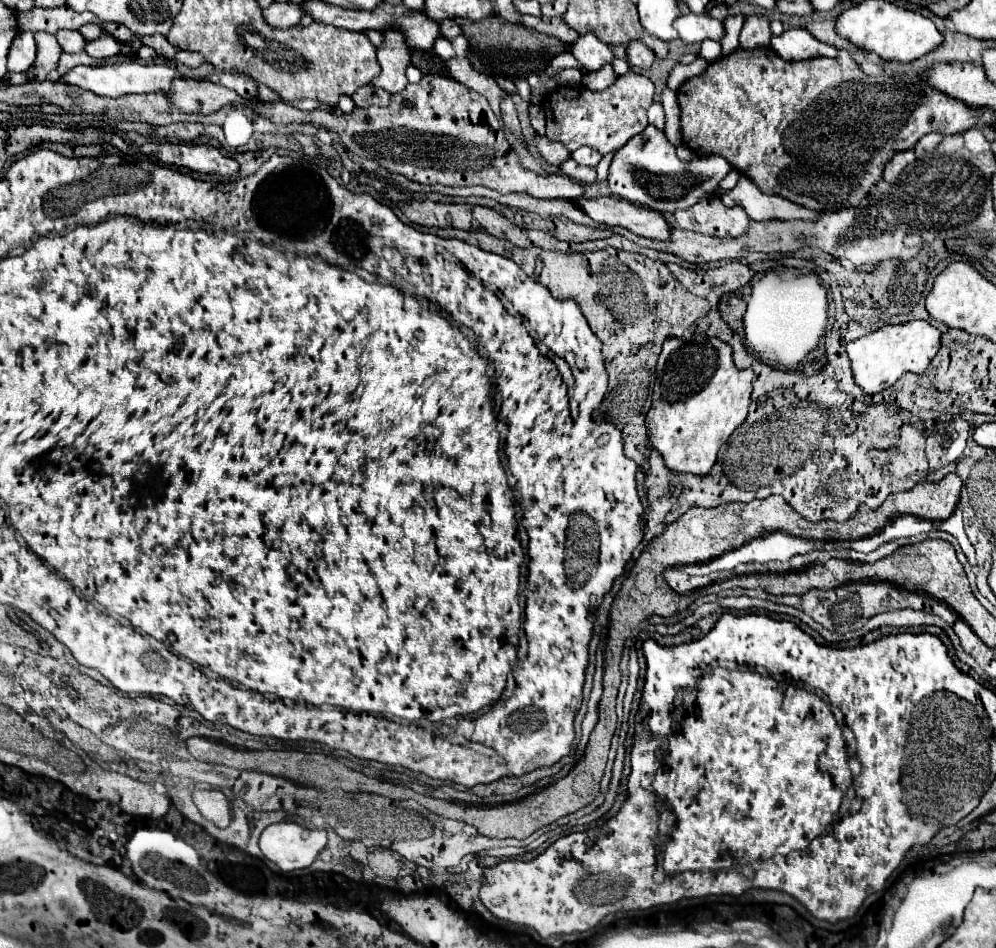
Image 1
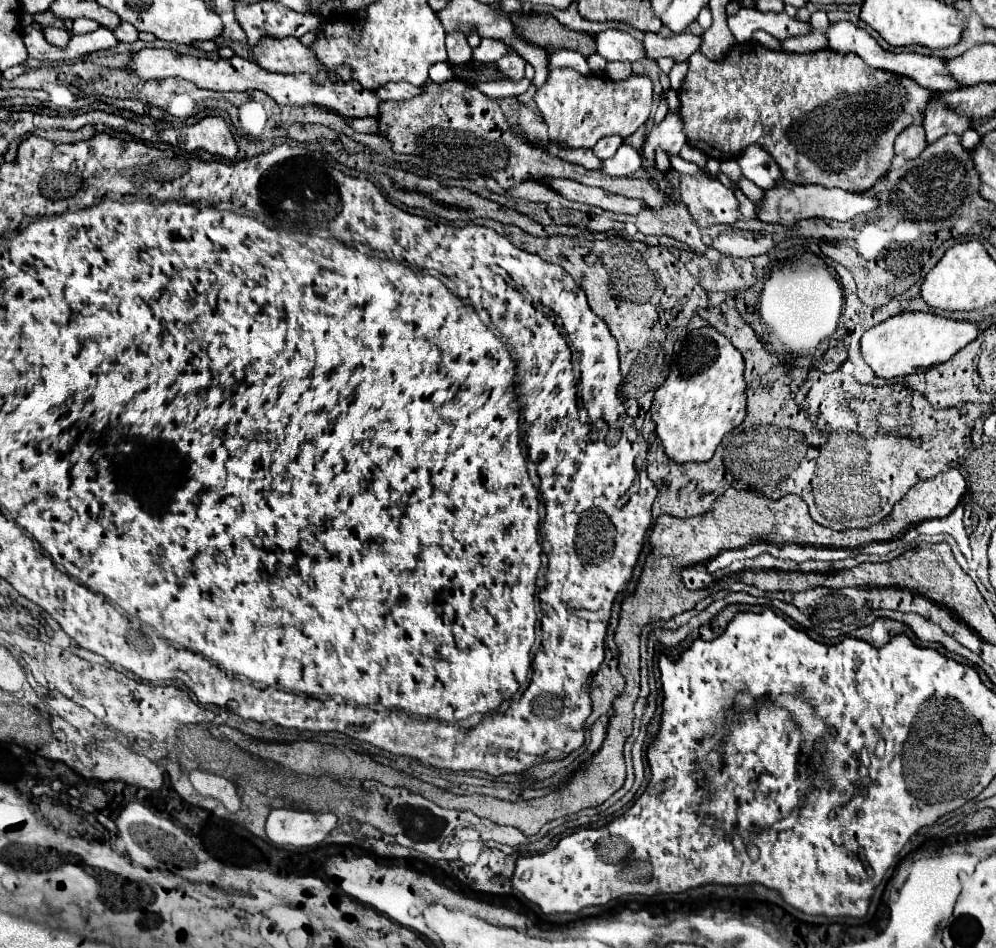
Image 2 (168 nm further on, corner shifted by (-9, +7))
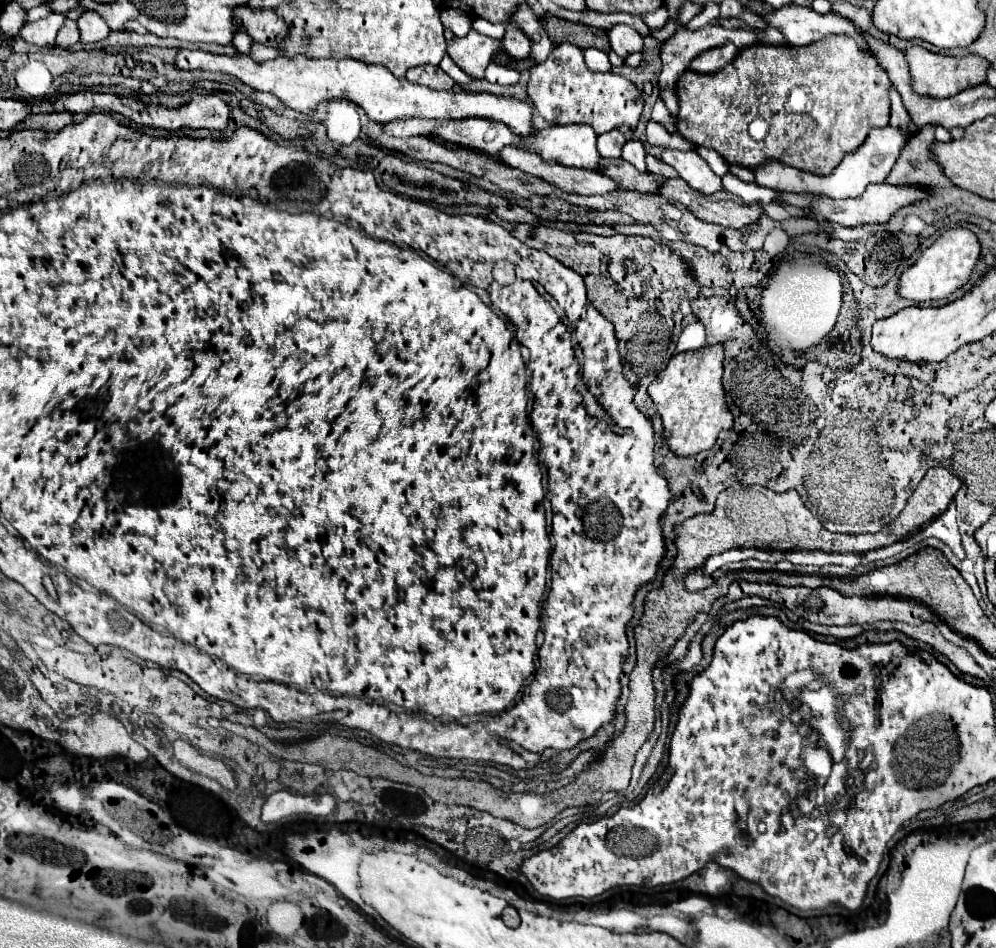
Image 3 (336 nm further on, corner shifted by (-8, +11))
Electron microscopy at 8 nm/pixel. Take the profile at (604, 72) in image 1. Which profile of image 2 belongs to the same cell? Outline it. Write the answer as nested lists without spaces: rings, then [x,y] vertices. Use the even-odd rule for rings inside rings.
[[[607,63],[605,75],[613,81],[621,81],[631,77],[631,63]]]

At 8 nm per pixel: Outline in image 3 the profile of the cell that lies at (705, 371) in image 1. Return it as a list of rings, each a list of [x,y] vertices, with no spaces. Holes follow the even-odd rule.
[[[706,345],[696,351],[678,353],[668,361],[668,367],[650,383],[648,393],[654,401],[662,423],[668,447],[680,457],[692,457],[712,449],[720,431],[734,425],[734,415],[726,405],[726,391],[722,385],[724,373],[724,345]]]

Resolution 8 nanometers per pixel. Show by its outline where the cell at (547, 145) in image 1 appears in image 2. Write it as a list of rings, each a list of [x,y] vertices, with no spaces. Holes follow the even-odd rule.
[[[559,149],[557,157],[571,161],[575,165],[581,165],[589,171],[601,171],[601,165],[603,165],[603,161],[599,157],[595,157],[591,149]]]

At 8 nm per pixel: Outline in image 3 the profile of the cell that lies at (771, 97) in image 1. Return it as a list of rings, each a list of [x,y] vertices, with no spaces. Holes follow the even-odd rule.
[[[826,37],[806,47],[790,45],[750,45],[720,71],[696,73],[692,69],[680,75],[676,83],[680,113],[676,129],[694,145],[710,147],[730,165],[756,167],[766,159],[776,159],[812,175],[830,175],[844,155],[856,151],[868,133],[890,121],[890,89],[888,73],[868,53],[860,53],[848,37]]]

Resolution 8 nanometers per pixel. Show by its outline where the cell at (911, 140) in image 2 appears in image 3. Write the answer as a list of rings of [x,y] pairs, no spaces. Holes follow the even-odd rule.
[[[892,89],[890,93],[890,103],[892,103],[892,113],[890,113],[890,125],[898,127],[898,129],[912,129],[912,119],[908,117],[908,111],[902,105],[900,93],[896,93],[896,89]]]

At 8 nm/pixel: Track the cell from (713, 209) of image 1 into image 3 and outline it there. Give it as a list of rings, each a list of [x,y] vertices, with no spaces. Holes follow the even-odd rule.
[[[664,149],[662,151],[662,161],[672,165],[678,175],[696,191],[712,195],[722,189],[720,177],[708,167],[708,163],[696,153],[696,151],[674,151],[674,149]]]

